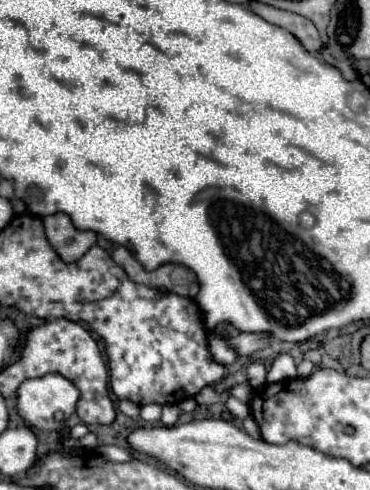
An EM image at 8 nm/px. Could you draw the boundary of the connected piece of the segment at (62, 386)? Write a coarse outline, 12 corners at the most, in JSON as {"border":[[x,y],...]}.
{"border":[[49,373],[23,381],[17,409],[27,425],[59,431],[81,393]]}

